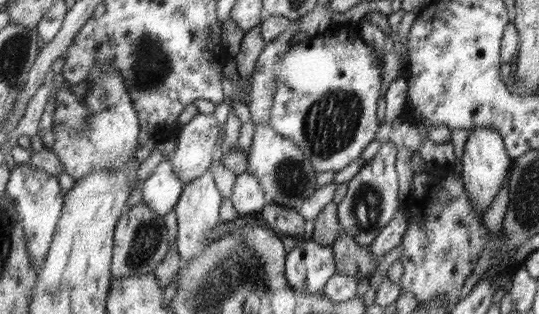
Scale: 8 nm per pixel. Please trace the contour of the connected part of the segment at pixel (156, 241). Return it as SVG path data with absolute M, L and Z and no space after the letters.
M142 201L121 215L116 227L116 245L113 249L114 278L155 273L158 263L164 261L166 253L169 253L166 225L162 217Z

